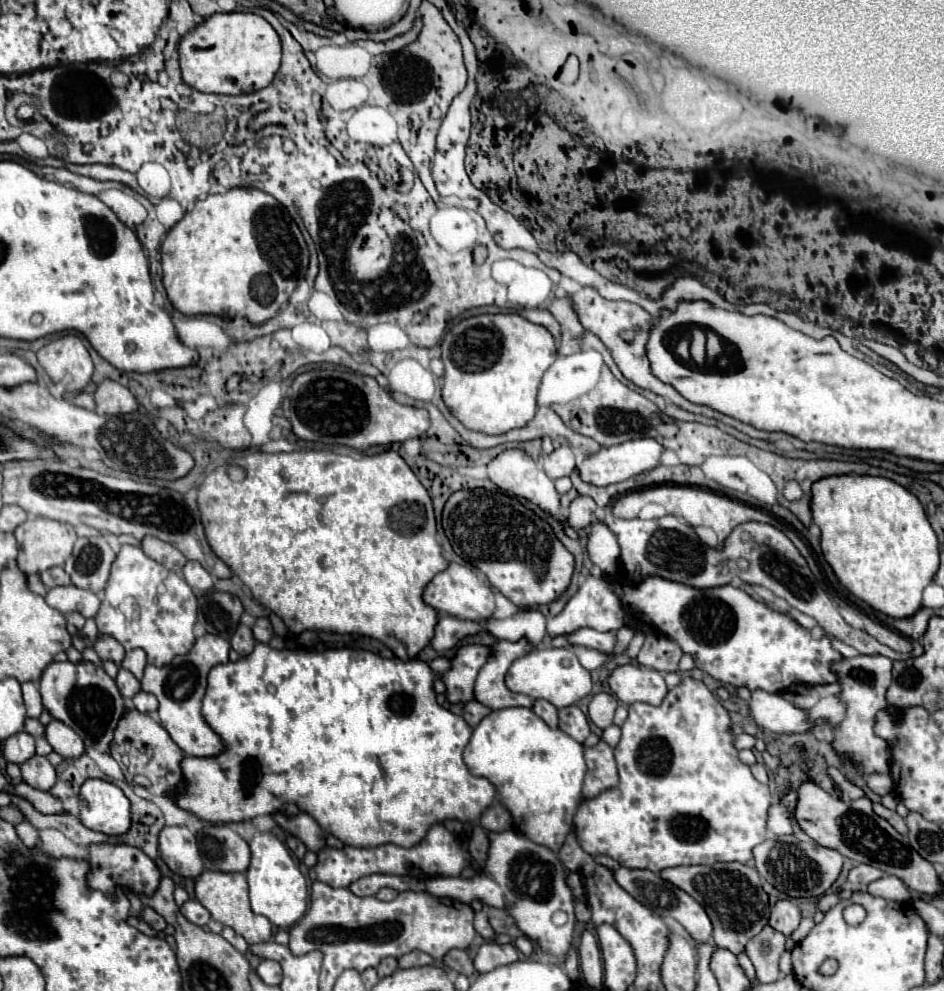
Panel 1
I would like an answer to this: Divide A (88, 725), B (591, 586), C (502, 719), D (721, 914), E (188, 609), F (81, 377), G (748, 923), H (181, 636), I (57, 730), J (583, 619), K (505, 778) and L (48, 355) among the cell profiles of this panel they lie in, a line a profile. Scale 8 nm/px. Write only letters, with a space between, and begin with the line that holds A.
A
B J
C K
D G
E H
F L
I

